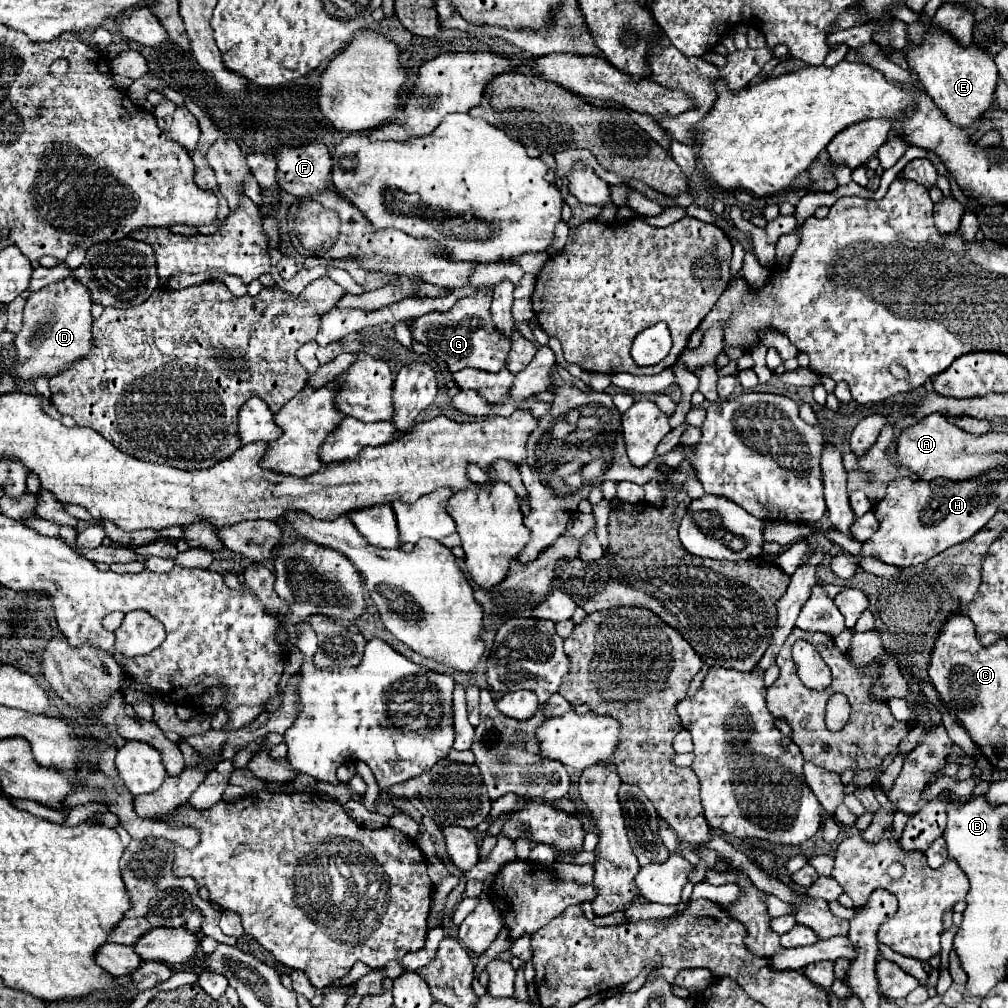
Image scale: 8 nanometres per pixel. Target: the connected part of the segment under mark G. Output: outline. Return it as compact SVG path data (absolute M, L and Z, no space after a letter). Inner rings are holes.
M484 288L478 292L460 298L450 312L440 314L432 312L426 316L418 316L412 320L412 338L424 346L428 346L430 352L434 352L442 362L446 362L448 372L458 372L464 368L478 368L486 372L498 372L502 366L506 366L506 356L510 352L510 338L502 336L492 320L490 320L490 304L492 294L488 294ZM470 322L482 322L482 326L472 328Z

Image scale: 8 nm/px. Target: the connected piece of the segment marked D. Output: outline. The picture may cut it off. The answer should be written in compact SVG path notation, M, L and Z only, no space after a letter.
M74 278L50 284L34 292L24 306L24 324L14 338L12 358L14 370L20 384L32 384L36 378L54 378L60 372L68 370L76 360L90 354L90 316L92 300L86 292L86 286L78 284Z

